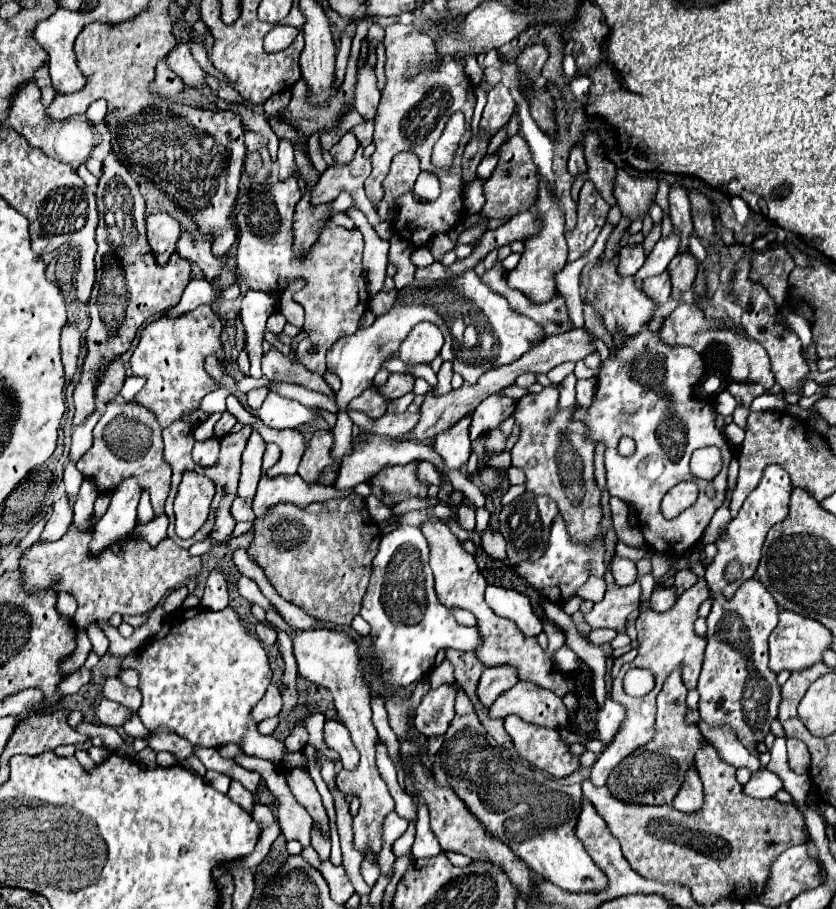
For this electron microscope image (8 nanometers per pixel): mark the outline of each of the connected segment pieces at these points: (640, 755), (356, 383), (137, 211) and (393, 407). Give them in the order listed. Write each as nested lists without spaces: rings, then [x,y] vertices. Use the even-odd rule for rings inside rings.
[[[672,672],[664,682],[658,694],[658,714],[656,714],[656,736],[644,744],[644,748],[636,748],[632,756],[626,756],[608,776],[608,790],[628,804],[644,804],[644,806],[660,806],[672,804],[674,796],[680,790],[678,776],[684,776],[688,766],[694,764],[694,754],[704,746],[704,738],[696,724],[686,722],[686,686],[680,680],[680,672]]]
[[[468,270],[460,274],[460,280],[446,282],[442,286],[432,286],[432,288],[406,286],[398,290],[396,298],[398,300],[394,302],[394,306],[388,312],[380,314],[372,326],[360,328],[356,334],[336,340],[336,344],[332,344],[332,348],[326,354],[328,370],[336,374],[342,382],[342,388],[336,394],[336,406],[338,406],[336,418],[338,420],[332,428],[332,436],[334,436],[334,446],[330,452],[332,462],[342,462],[354,450],[354,436],[352,436],[354,424],[348,416],[350,400],[360,395],[364,388],[372,386],[372,378],[376,376],[376,372],[382,370],[384,362],[388,362],[394,352],[398,352],[400,344],[406,340],[408,332],[418,322],[428,320],[442,330],[444,346],[442,346],[440,356],[444,360],[450,360],[454,364],[454,372],[462,374],[466,382],[476,382],[478,376],[484,374],[484,370],[488,372],[490,368],[504,366],[504,364],[518,360],[524,352],[528,352],[532,346],[536,346],[544,338],[542,328],[538,324],[534,324],[526,316],[520,316],[516,310],[512,310],[508,302],[504,300],[504,296],[492,292],[486,284],[482,284],[482,280],[476,276],[474,270]],[[456,320],[458,322],[462,320],[462,324],[458,324],[460,326],[458,336],[454,332]],[[468,328],[476,330],[476,336],[470,340],[470,346],[464,336]]]
[[[110,150],[104,160],[96,198],[100,216],[96,228],[96,282],[88,300],[90,328],[86,332],[86,342],[122,342],[122,352],[126,352],[144,320],[162,314],[180,302],[182,292],[192,278],[192,268],[190,262],[176,252],[170,256],[168,264],[156,264],[146,240],[144,198],[130,170],[118,160],[114,150]]]
[[[410,392],[400,399],[393,400],[388,405],[387,412],[389,413],[402,413],[405,412],[408,406],[413,402],[415,394]]]

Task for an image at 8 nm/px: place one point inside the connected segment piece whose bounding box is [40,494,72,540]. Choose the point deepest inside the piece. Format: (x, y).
(61, 518)

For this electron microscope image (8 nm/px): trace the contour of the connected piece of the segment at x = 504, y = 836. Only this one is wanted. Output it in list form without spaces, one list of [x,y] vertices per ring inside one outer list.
[[[462,688],[456,694],[456,716],[444,738],[444,746],[434,756],[434,762],[448,774],[454,792],[486,830],[510,846],[534,874],[568,892],[600,892],[608,886],[608,878],[596,868],[576,836],[576,820],[582,804],[580,784],[562,786],[514,760],[486,734]]]

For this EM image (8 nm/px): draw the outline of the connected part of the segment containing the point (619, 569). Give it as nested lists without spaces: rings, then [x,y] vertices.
[[[614,558],[612,560],[612,576],[616,580],[616,584],[620,586],[628,586],[636,580],[636,566],[634,562],[622,560],[622,558]]]

